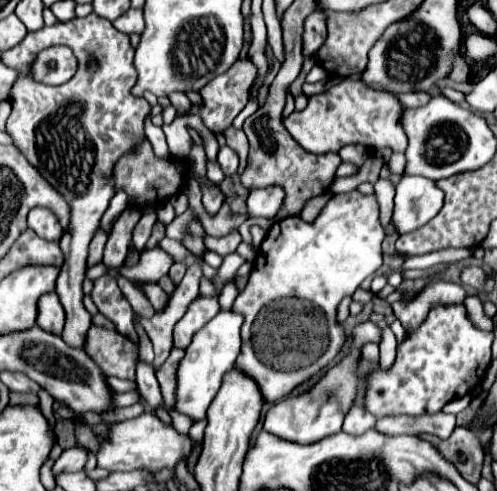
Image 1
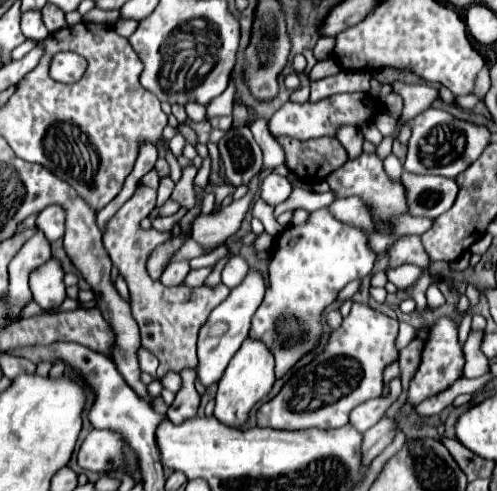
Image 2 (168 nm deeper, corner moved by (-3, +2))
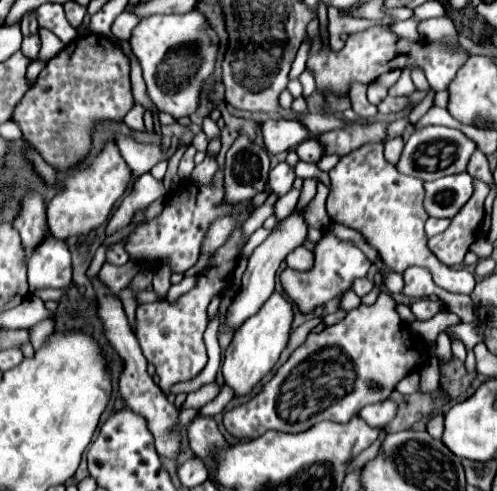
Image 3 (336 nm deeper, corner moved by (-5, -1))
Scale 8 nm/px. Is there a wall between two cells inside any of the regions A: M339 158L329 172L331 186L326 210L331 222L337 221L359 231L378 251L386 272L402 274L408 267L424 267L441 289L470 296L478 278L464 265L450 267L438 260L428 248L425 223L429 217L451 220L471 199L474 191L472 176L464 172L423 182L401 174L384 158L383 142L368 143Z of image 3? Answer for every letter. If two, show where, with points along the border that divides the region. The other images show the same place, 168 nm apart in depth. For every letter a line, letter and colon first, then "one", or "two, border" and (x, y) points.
A: two, border (423, 182), (424, 196), (422, 205), (429, 216)

